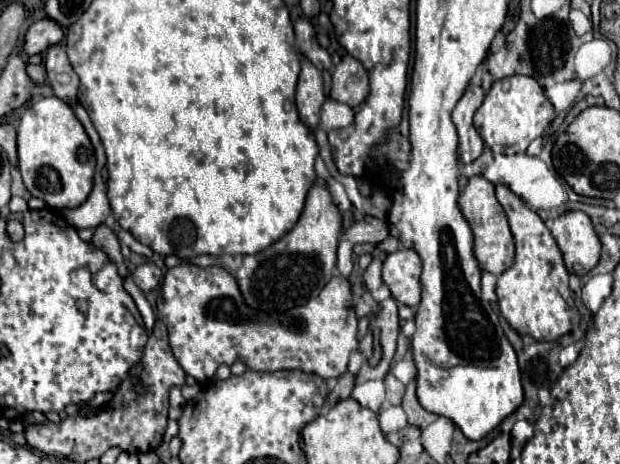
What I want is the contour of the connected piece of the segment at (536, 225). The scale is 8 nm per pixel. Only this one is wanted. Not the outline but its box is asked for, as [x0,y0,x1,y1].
[497,182,577,342]

